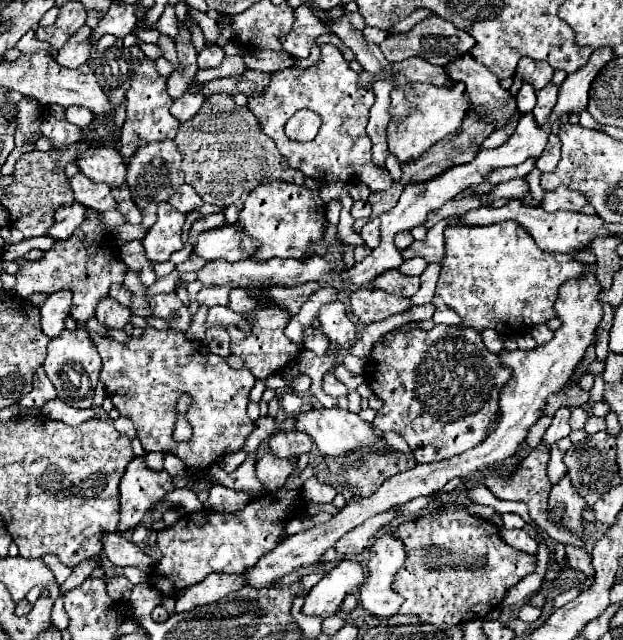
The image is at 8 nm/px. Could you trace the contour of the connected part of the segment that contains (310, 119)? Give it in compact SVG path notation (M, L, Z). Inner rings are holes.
M298 111L286 125L286 135L294 141L310 141L320 129L320 117L312 111Z

